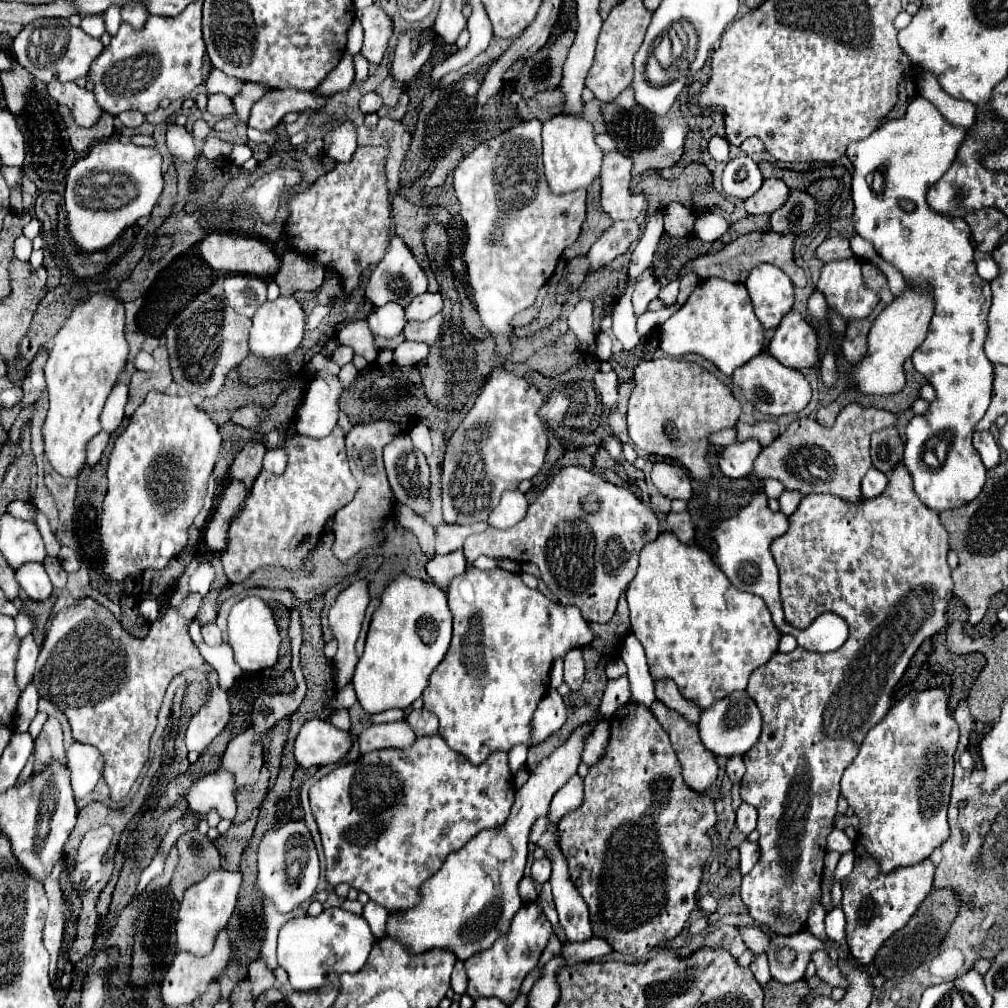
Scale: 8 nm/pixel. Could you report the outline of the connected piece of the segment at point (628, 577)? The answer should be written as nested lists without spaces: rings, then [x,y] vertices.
[[[567,466],[529,506],[521,522],[507,530],[487,528],[467,538],[463,552],[469,562],[481,554],[535,562],[543,582],[561,604],[577,606],[587,622],[609,622],[619,594],[635,576],[641,548],[659,532],[657,514],[633,492],[613,486],[581,466]]]

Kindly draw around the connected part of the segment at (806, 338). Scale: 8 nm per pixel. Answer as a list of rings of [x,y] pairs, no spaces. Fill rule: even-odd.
[[[791,310],[779,324],[775,336],[769,342],[769,354],[789,368],[809,368],[817,362],[817,334],[803,320],[803,316]]]

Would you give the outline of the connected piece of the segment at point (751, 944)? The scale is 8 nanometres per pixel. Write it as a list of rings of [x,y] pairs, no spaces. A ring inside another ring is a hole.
[[[741,928],[741,934],[743,934],[747,948],[753,950],[755,954],[767,954],[769,952],[771,936],[767,932],[763,932],[761,928]]]

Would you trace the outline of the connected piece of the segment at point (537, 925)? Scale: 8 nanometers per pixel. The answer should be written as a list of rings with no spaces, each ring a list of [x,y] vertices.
[[[533,902],[523,904],[517,910],[515,918],[511,920],[511,930],[507,930],[507,934],[503,934],[503,938],[497,938],[495,946],[481,950],[479,954],[475,954],[475,958],[467,958],[467,962],[465,962],[467,976],[469,976],[467,994],[473,1000],[495,996],[495,998],[503,1000],[505,1004],[513,1004],[515,998],[519,996],[521,982],[537,966],[551,932],[553,932],[553,928],[551,928],[549,920],[543,918],[541,910]]]

